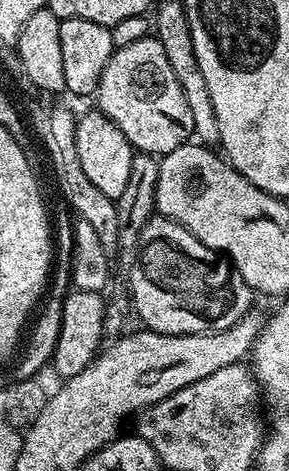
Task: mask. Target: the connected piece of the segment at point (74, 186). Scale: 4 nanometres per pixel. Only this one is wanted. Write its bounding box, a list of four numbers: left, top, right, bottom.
[42,109,118,259]

